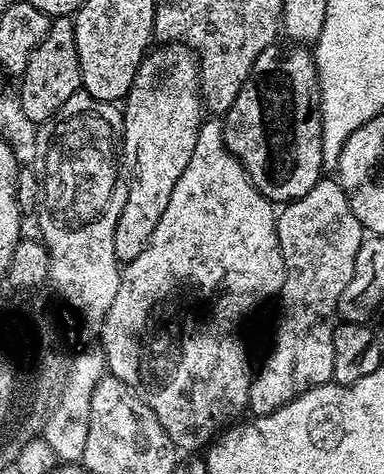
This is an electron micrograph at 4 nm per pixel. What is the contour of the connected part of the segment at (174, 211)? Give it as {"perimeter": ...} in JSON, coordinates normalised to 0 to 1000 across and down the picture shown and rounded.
{"perimeter":[[[539,249],[518,266],[513,308],[503,308],[503,325],[492,331],[492,350],[482,350],[471,376],[461,376],[461,392],[451,392],[451,409],[440,416],[440,435],[430,435],[430,451],[419,451],[419,468],[409,468],[409,485],[398,485],[393,506],[378,519],[378,527],[367,527],[367,536],[357,536],[357,544],[346,544],[318,568],[305,629],[294,629],[294,646],[284,646],[284,662],[263,686],[263,703],[268,700],[263,732],[268,749],[279,753],[276,783],[286,791],[302,793],[318,810],[336,814],[352,833],[370,840],[378,857],[388,857],[388,865],[398,869],[409,890],[419,895],[458,947],[477,951],[479,945],[487,951],[479,956],[508,958],[516,956],[508,954],[516,945],[536,947],[573,911],[583,909],[604,890],[620,888],[646,867],[643,842],[659,791],[659,759],[654,768],[654,751],[643,745],[643,726],[633,719],[633,681],[641,679],[651,658],[664,658],[682,646],[685,633],[701,631],[703,624],[706,631],[724,627],[747,576],[716,485],[719,462],[721,447],[708,424],[690,420],[656,392],[643,361],[622,346],[622,335],[586,308],[578,251]]]}

